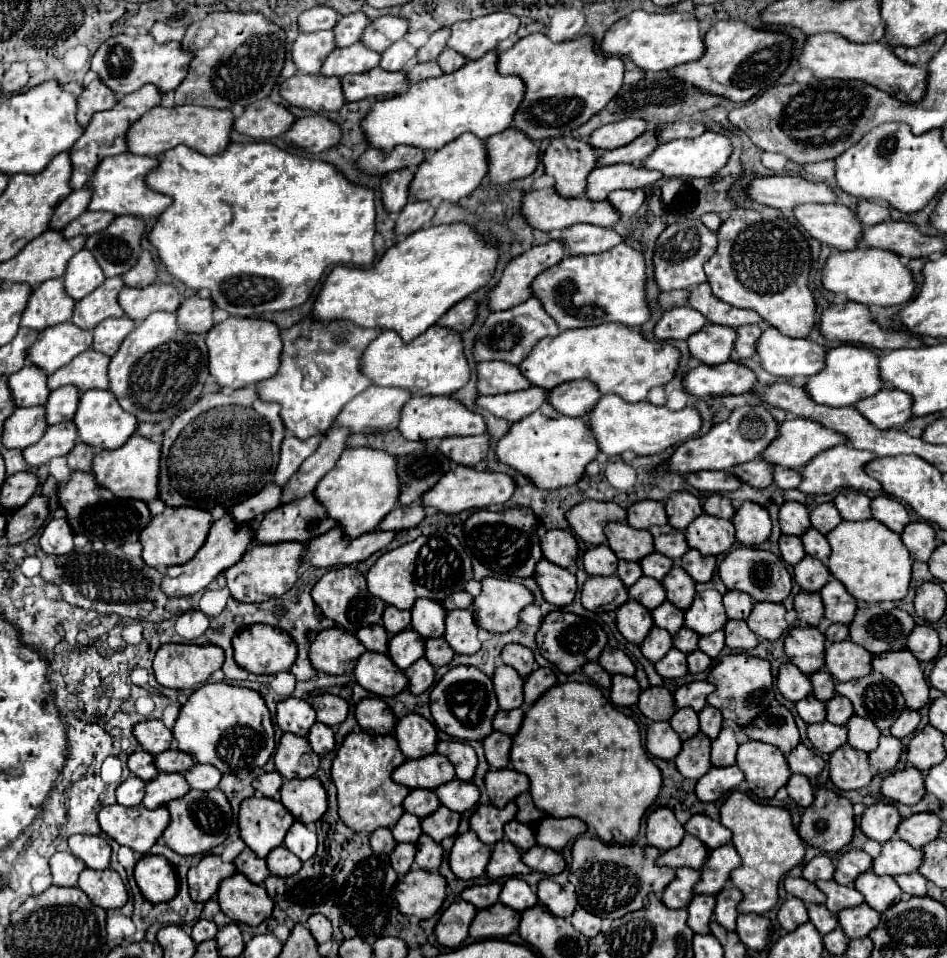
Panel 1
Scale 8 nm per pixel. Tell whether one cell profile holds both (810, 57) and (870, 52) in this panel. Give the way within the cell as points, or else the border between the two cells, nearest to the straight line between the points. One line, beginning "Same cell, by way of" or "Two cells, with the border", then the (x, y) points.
Same cell, by way of (814, 64)

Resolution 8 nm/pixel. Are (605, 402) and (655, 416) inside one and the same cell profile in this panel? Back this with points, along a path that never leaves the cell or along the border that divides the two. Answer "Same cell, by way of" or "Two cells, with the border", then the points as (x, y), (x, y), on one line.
Same cell, by way of (630, 421)

